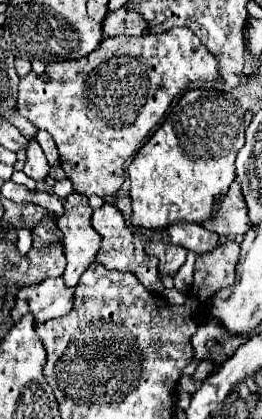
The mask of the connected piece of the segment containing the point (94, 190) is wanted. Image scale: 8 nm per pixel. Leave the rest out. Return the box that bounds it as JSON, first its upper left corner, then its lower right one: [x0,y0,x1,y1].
[19,28,219,196]

